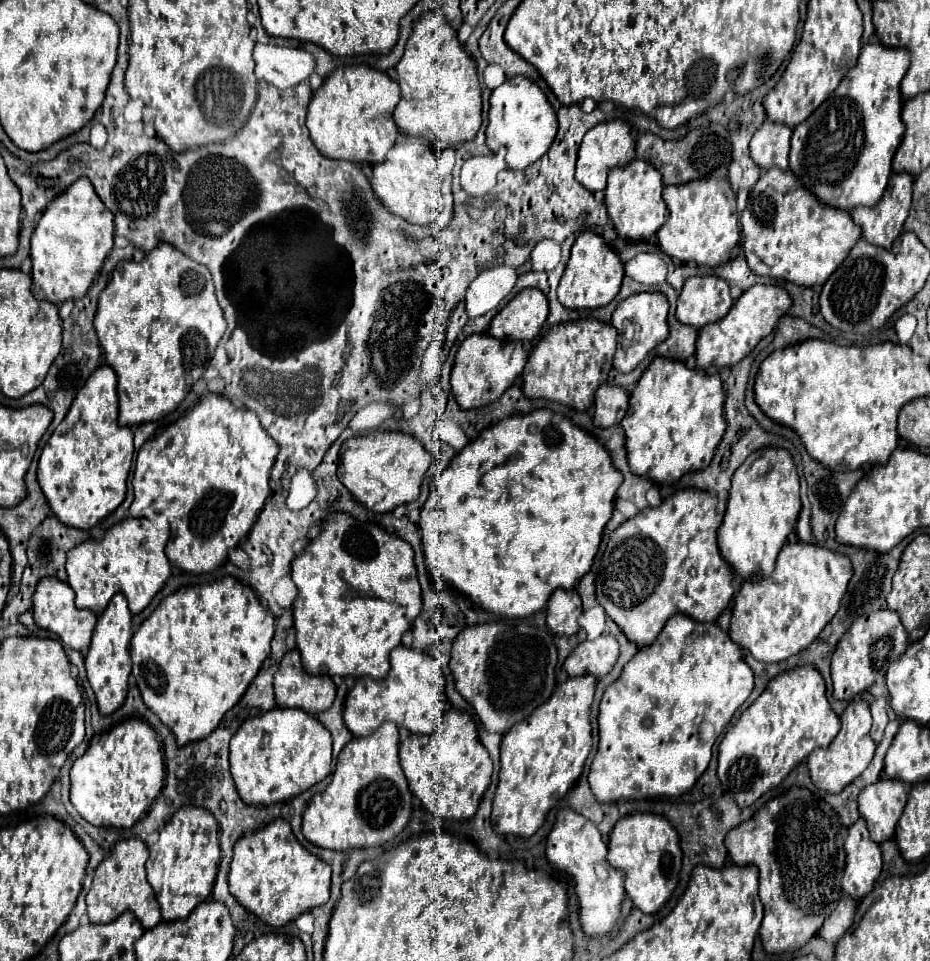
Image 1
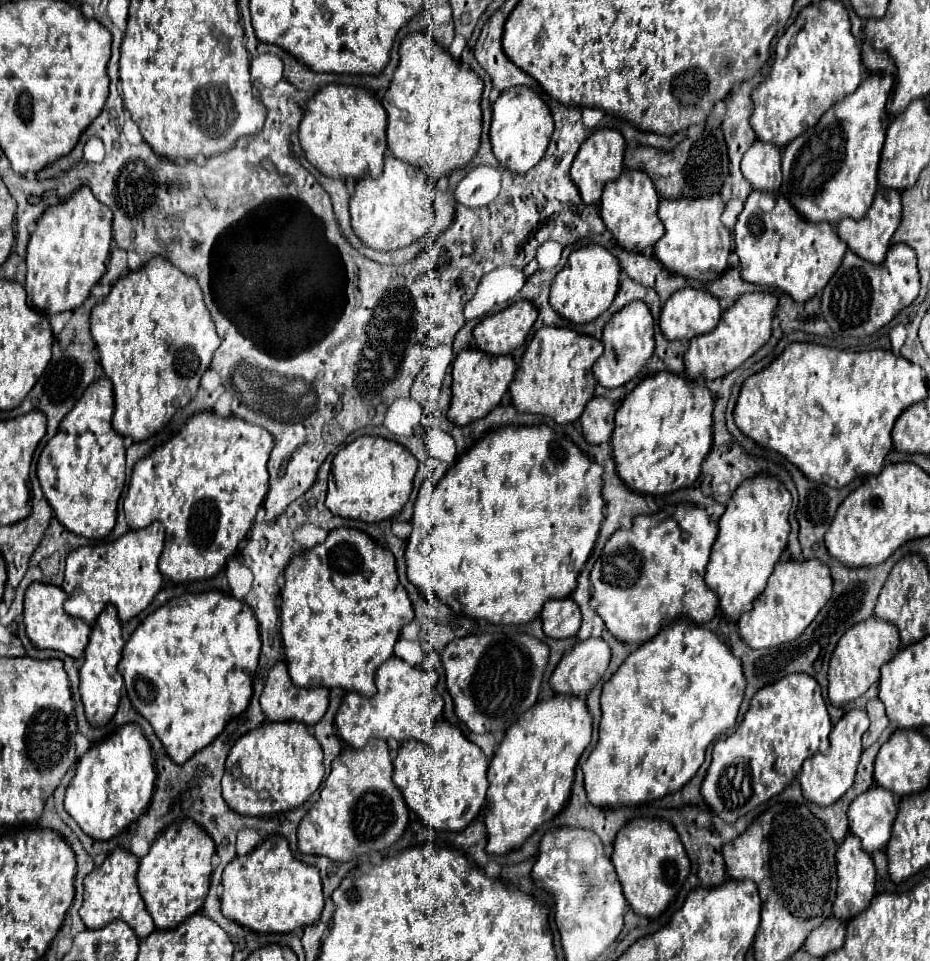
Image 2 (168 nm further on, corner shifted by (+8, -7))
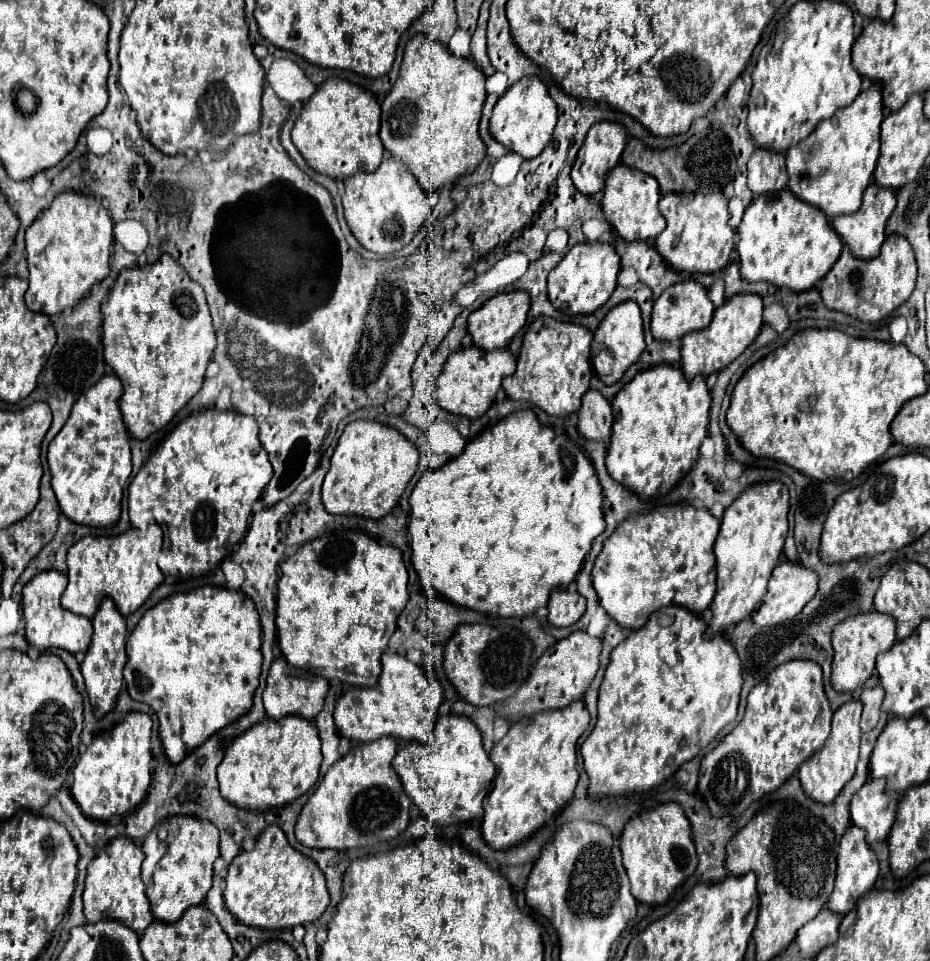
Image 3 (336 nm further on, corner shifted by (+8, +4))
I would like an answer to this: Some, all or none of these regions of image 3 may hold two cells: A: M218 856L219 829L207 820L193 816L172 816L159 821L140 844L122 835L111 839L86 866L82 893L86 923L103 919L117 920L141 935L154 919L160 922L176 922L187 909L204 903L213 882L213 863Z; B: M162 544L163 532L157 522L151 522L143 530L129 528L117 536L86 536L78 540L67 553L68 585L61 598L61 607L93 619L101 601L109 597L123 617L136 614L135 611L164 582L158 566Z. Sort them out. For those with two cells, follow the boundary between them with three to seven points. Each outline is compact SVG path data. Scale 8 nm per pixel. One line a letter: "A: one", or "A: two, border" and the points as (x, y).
A: two, border (140, 843), (144, 856), (140, 877), (154, 918)
B: one

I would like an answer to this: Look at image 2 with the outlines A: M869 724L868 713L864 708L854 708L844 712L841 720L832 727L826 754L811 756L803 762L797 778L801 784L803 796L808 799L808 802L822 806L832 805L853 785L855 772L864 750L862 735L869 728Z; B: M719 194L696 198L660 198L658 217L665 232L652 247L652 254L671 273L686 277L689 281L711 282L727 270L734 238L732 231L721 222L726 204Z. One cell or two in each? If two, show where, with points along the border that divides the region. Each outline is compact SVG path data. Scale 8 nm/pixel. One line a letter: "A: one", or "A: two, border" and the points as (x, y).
A: one
B: one

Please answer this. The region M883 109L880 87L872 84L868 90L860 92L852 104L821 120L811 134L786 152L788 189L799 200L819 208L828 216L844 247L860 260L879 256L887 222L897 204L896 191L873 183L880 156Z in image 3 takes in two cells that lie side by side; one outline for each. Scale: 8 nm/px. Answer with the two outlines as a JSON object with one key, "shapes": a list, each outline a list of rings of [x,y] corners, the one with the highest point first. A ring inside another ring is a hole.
{"shapes":[[[[872,84],[852,104],[821,120],[806,138],[786,152],[788,189],[799,200],[819,208],[828,219],[857,212],[863,193],[873,183],[880,156],[880,126],[883,123],[880,87]]],[[[871,183],[865,189],[859,210],[849,215],[835,216],[830,224],[835,233],[839,235],[844,247],[851,251],[852,256],[860,260],[869,260],[879,256],[881,245],[886,237],[886,225],[896,207],[897,192],[889,188],[879,187]]]]}

